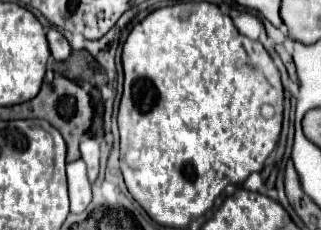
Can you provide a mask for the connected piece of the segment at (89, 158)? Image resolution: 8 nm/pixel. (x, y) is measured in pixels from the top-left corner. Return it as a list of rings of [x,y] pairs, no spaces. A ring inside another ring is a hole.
[[[82,137],[82,141],[80,141],[80,155],[82,155],[82,161],[88,167],[90,183],[94,183],[96,177],[98,177],[98,159],[100,159],[98,141],[93,137]]]

